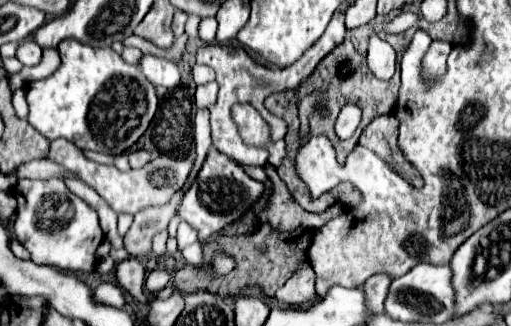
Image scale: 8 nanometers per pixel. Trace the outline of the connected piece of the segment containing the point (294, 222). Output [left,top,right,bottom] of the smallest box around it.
[258,163,330,229]

